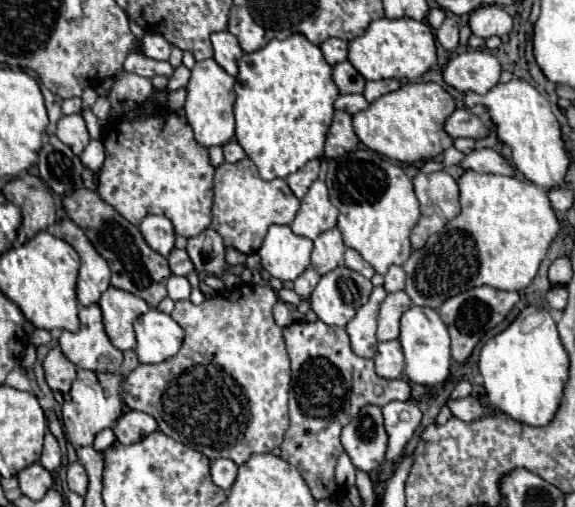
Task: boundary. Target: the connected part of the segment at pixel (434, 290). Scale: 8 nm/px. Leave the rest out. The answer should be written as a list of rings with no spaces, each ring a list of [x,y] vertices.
[[[465,170],[459,180],[459,204],[461,212],[451,218],[441,232],[435,232],[427,238],[425,246],[413,250],[409,260],[403,264],[407,274],[405,292],[415,306],[427,306],[437,310],[449,296],[465,292],[475,286],[493,286],[499,290],[523,290],[535,278],[541,260],[547,254],[551,240],[559,232],[559,222],[549,204],[549,198],[541,186],[535,186],[527,180],[507,178],[497,174],[479,174]]]

